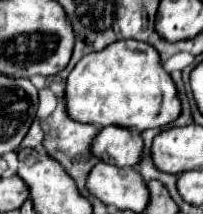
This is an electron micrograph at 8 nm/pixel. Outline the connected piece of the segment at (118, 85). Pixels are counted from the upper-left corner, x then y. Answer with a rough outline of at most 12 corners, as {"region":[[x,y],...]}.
{"region":[[122,39],[82,57],[68,115],[160,129],[182,105],[158,51]]}

